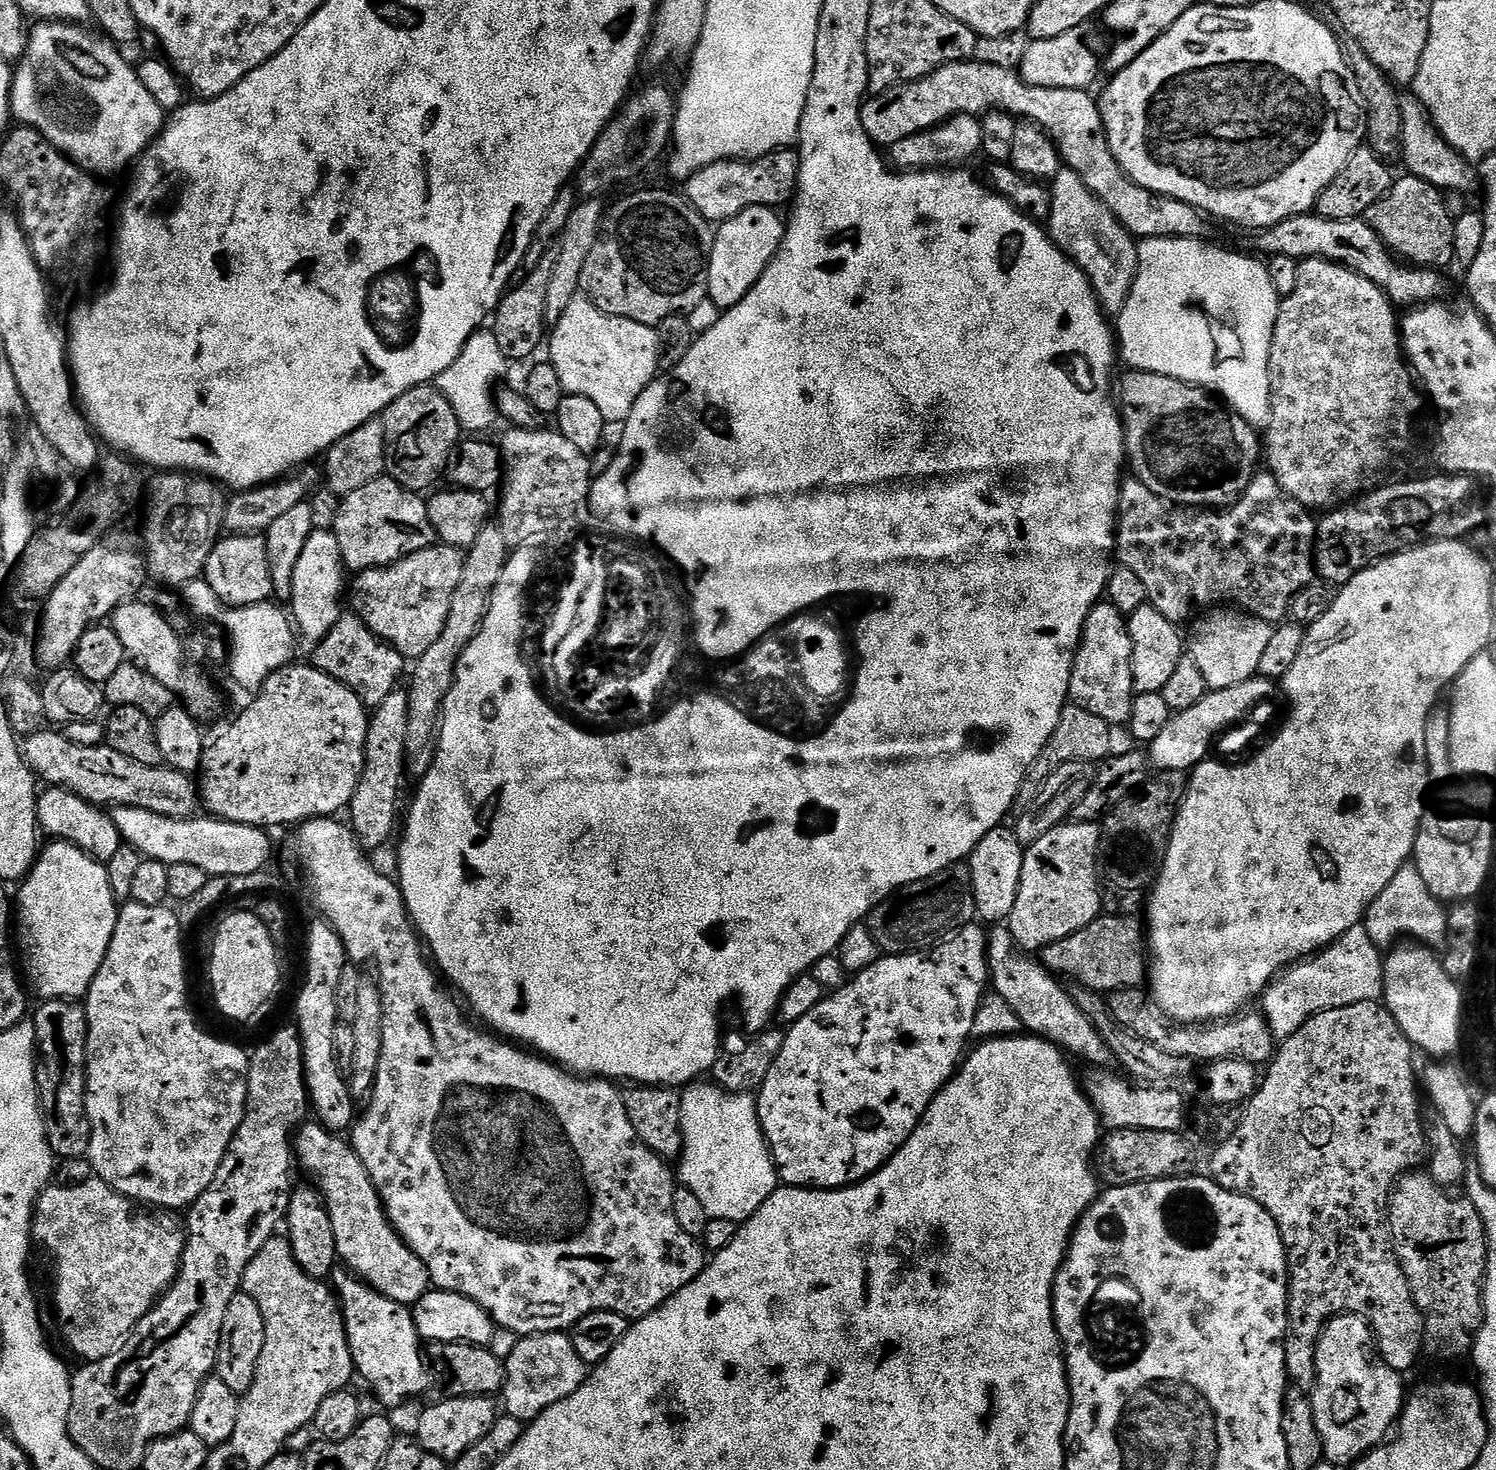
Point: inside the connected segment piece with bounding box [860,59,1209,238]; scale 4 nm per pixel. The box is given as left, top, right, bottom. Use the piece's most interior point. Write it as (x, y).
(1072, 118)

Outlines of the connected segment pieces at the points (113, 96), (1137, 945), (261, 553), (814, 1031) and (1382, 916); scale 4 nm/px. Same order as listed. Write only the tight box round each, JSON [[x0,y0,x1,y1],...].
[[12,22,166,177],[1042,914,1150,994],[204,535,273,608],[756,922,989,1190],[1362,862,1448,950]]

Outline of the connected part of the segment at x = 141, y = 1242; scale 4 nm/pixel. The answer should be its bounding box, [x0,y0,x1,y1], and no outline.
[32,1178,186,1362]

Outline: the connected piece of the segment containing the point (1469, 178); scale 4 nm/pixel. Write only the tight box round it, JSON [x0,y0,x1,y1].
[1400,95,1478,194]

